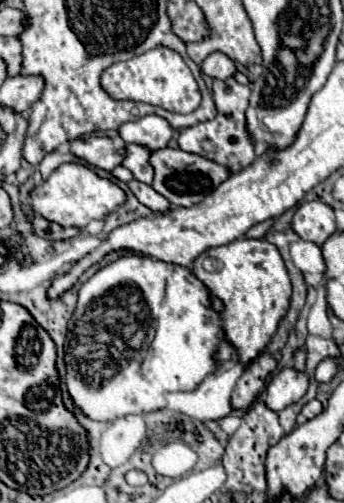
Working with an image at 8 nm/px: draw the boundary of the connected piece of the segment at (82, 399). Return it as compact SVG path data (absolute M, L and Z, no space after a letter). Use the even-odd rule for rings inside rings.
M121 256L119 260L107 264L105 268L101 268L93 278L89 278L81 288L79 288L79 300L77 300L77 308L75 308L75 314L69 322L69 332L67 332L67 342L65 342L65 366L67 366L67 376L65 376L65 384L67 384L67 392L73 400L73 404L91 420L97 420L97 422L107 422L107 420L115 420L115 418L121 418L121 416L127 416L127 414L147 414L147 412L155 412L155 410L161 410L165 408L167 400L165 400L165 394L169 392L185 392L185 390L195 390L201 380L211 374L217 364L213 360L213 352L217 348L217 344L223 340L223 326L221 326L221 320L219 320L219 314L213 312L213 308L209 306L209 290L203 286L203 282L199 282L189 270L185 270L183 266L173 266L173 264L165 264L167 268L167 288L165 288L165 300L163 300L163 282L159 282L159 268L155 266L155 258L147 258L147 256ZM123 286L127 286L125 290L125 296L121 296L121 304L123 310L121 312L121 318L115 318L115 298L119 298L119 290L123 290ZM103 314L107 314L107 322L109 322L109 330L107 326L103 326ZM117 352L123 352L123 354L129 354L127 356L127 362L123 362L119 356L117 358Z

